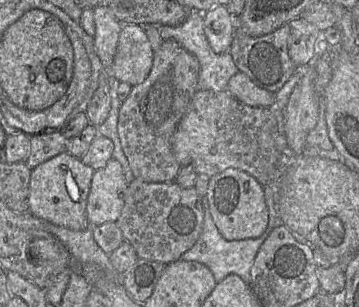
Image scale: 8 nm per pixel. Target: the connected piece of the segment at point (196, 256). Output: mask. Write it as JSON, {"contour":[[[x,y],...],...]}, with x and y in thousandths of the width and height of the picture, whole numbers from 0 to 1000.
{"contour":[[[744,603],[733,609],[749,691],[749,720],[741,752],[724,772],[671,782],[630,782],[613,762],[604,736],[593,720],[574,635],[563,645],[563,671],[568,684],[563,756],[546,792],[504,834],[504,844],[515,850],[549,850],[574,863],[593,889],[604,922],[618,915],[630,899],[641,893],[657,893],[669,899],[682,919],[696,925],[699,873],[724,801],[747,772],[760,743],[788,730],[763,661],[766,606]]]}

